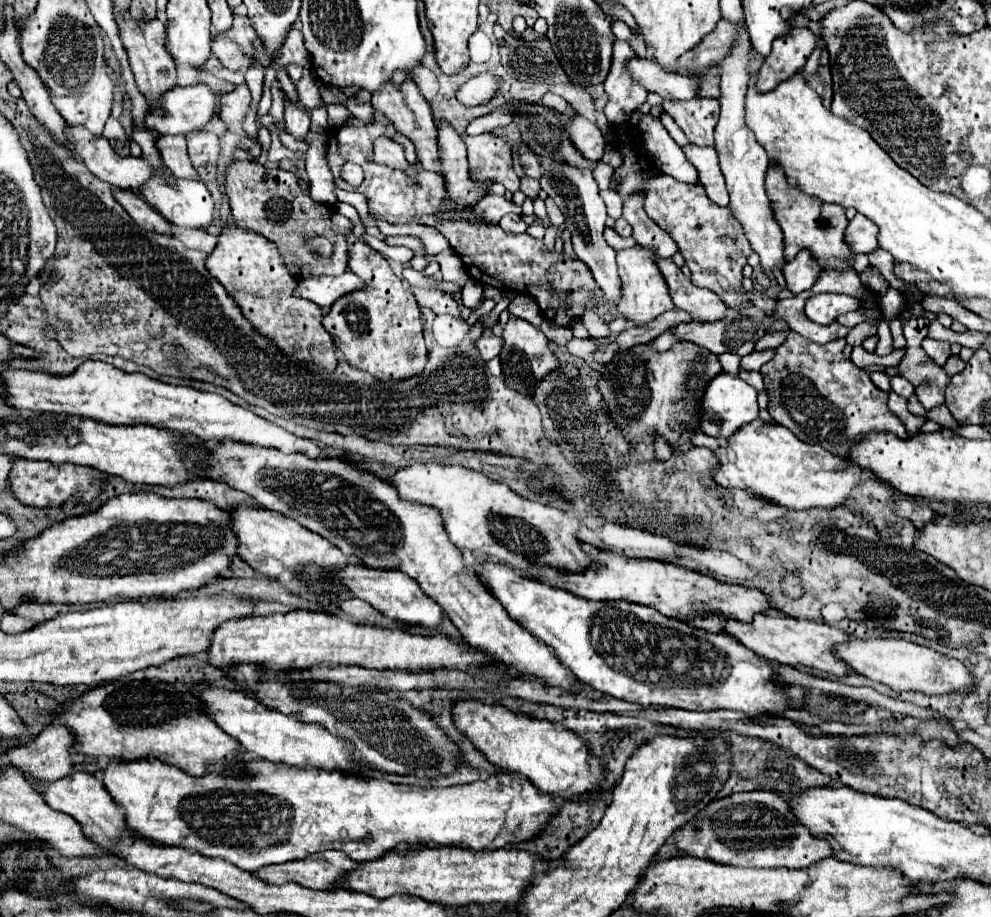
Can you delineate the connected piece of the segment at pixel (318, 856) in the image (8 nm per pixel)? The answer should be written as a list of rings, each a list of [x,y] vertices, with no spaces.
[[[325,849],[307,855],[305,859],[287,861],[283,865],[265,865],[263,869],[257,869],[255,875],[271,885],[285,885],[285,883],[297,883],[307,889],[335,889],[335,879],[343,877],[351,869],[355,869],[355,861],[351,861],[347,855]]]

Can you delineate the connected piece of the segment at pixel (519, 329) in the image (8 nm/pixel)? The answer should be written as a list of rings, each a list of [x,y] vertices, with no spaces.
[[[511,315],[501,339],[503,339],[503,349],[499,357],[501,357],[503,375],[505,375],[507,385],[511,385],[513,389],[519,389],[519,393],[531,393],[531,389],[549,373],[549,369],[557,365],[557,357],[549,349],[547,337],[531,323]]]

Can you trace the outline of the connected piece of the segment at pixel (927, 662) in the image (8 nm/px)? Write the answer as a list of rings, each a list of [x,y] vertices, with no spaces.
[[[849,637],[847,643],[837,645],[835,657],[845,661],[853,671],[871,681],[889,685],[895,691],[921,691],[925,695],[943,695],[951,691],[973,691],[973,677],[969,669],[951,657],[945,657],[929,647],[905,639],[857,639]]]

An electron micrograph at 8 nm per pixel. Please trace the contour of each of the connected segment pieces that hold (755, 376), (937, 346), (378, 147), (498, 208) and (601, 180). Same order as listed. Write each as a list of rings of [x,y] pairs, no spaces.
[[[739,369],[739,377],[741,377],[743,381],[747,381],[749,385],[753,385],[757,391],[763,391],[763,379],[761,379],[761,373]]]
[[[927,337],[927,339],[923,339],[923,349],[937,365],[945,365],[947,359],[951,357],[951,347],[945,341],[935,341],[935,339]]]
[[[381,137],[375,141],[375,161],[377,163],[387,163],[389,167],[395,167],[395,169],[401,169],[409,175],[417,175],[419,173],[419,167],[413,167],[407,163],[405,159],[405,153],[403,153],[403,147],[387,137]]]
[[[493,193],[485,195],[485,197],[473,207],[473,211],[475,211],[477,217],[483,217],[487,223],[493,223],[493,225],[495,225],[495,223],[499,221],[499,217],[503,217],[505,213],[517,213],[517,215],[521,215],[521,207],[519,207],[519,205],[515,205],[513,201],[505,199],[503,195],[493,195]]]
[[[598,162],[597,166],[593,170],[593,175],[597,182],[600,191],[609,188],[609,185],[613,179],[614,168],[609,164]]]

